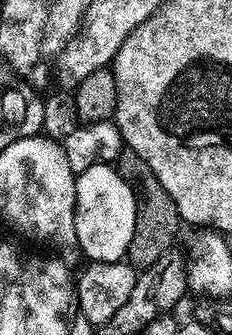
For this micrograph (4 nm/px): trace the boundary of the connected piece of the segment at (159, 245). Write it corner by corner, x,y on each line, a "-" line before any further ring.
125,148
116,158
114,168
120,172
122,179
126,179
126,183
136,196
134,239
130,239
126,260
129,265
143,271
143,269
150,268
151,265
158,264
163,259
164,252
175,243
176,232
182,228
180,212
174,199
170,199
170,195
166,195
166,187
162,187
162,183
158,183
158,175
154,175
154,171
150,171
150,167
146,167
144,160
133,149

